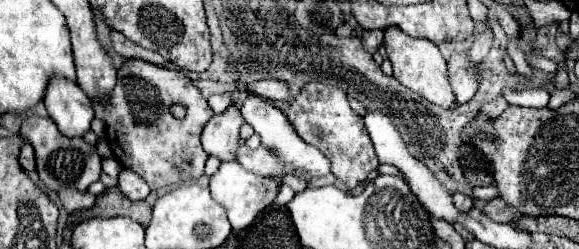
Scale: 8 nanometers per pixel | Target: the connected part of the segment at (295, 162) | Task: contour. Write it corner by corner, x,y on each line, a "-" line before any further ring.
250,92
248,98
244,100
240,112
242,112
244,122
250,124
250,126
254,128
254,132
260,136
262,146
268,148
272,154
276,154
278,160
282,162
282,170
284,170
284,172
282,172
280,176
276,176
278,180
282,180
282,178
288,176
288,174
296,174
298,170
304,170
304,172
308,172
310,176
326,176
326,174
330,174
330,166
328,166
326,156
324,156
322,152
318,152
318,148
314,148
314,146
306,144
302,138
298,138
296,130
294,130
292,124
286,120
286,116
284,116
278,108
266,104
258,94

